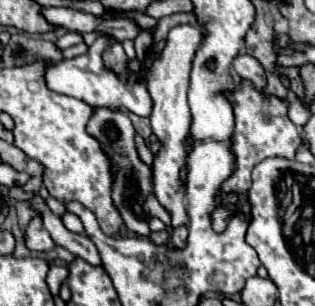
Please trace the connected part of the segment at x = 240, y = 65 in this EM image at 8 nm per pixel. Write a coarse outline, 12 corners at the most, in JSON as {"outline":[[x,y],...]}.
{"outline":[[248,53],[236,55],[232,67],[258,89],[266,83],[264,67]]}

